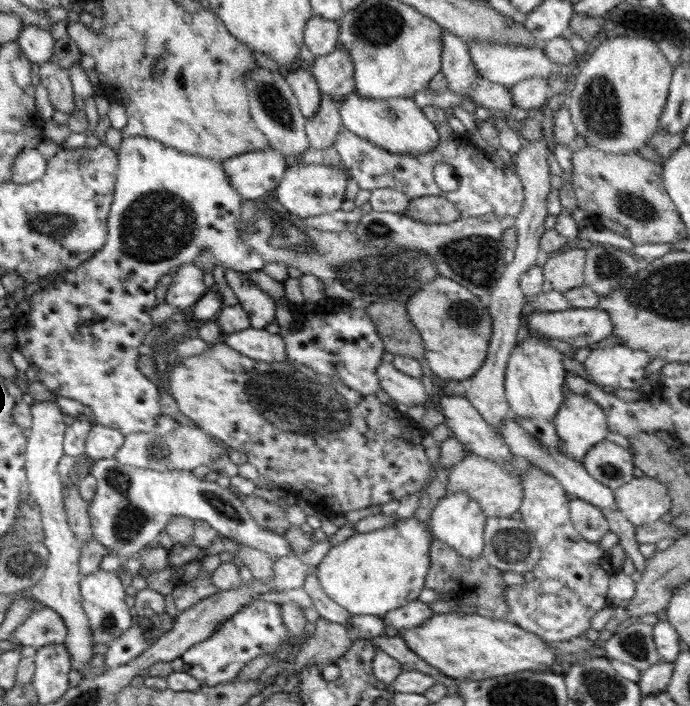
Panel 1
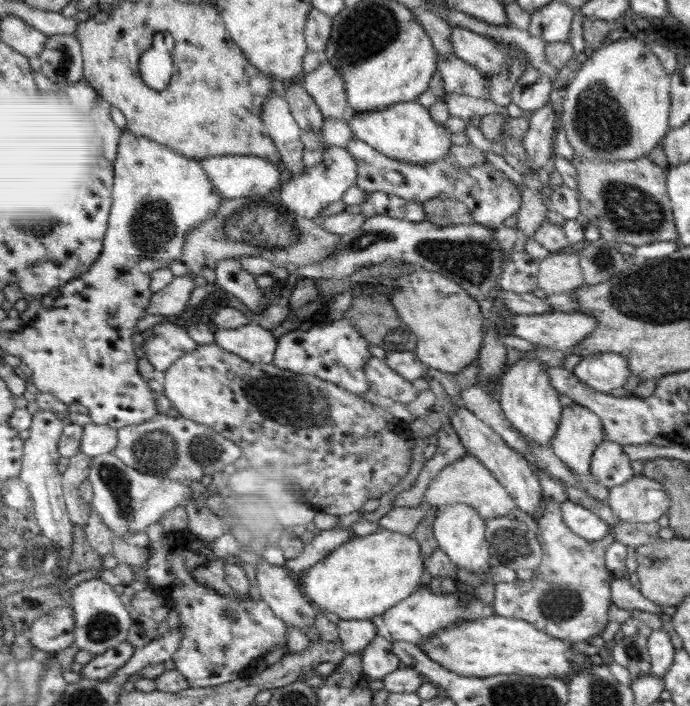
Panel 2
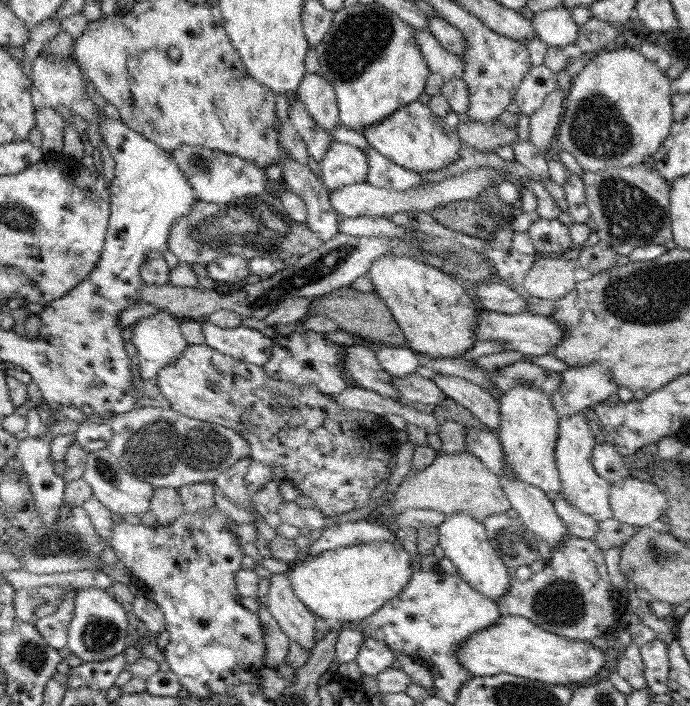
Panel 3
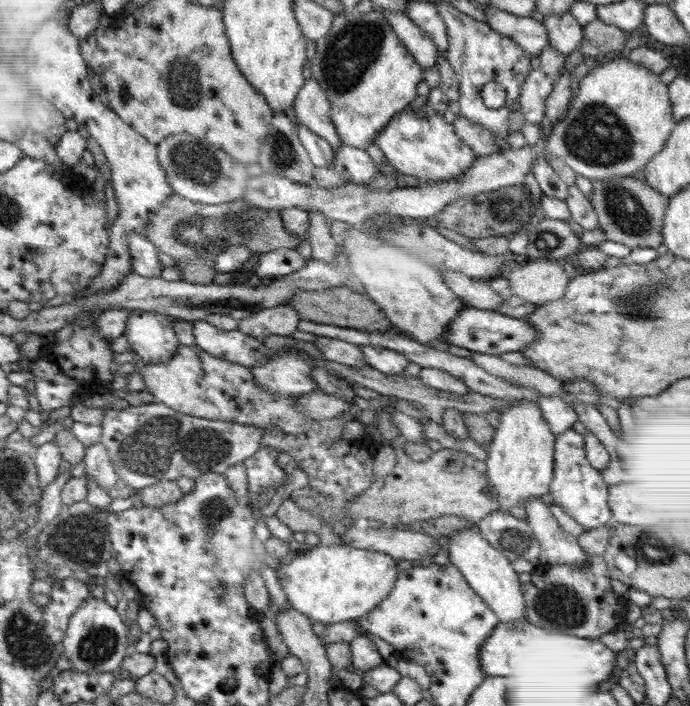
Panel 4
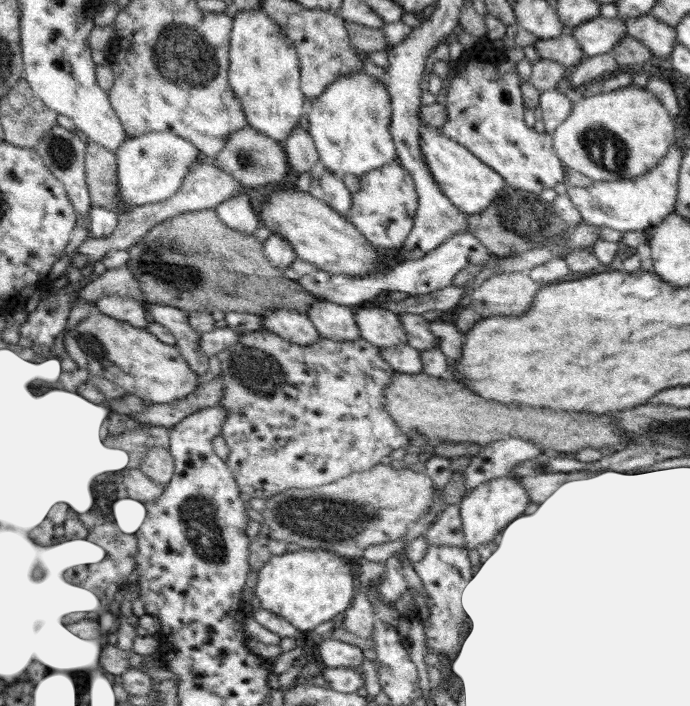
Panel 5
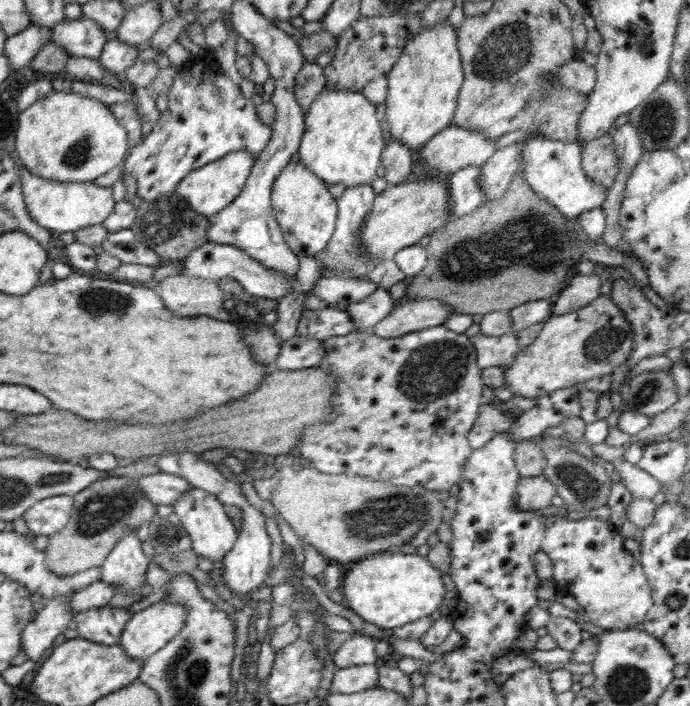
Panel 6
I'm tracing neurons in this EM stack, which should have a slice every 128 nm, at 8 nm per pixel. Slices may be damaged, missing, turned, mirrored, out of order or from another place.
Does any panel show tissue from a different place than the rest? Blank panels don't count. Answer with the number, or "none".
none

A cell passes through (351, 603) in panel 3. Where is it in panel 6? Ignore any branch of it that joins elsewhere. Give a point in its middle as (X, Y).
(386, 590)

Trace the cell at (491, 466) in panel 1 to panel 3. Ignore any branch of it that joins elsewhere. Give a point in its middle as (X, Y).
(457, 483)

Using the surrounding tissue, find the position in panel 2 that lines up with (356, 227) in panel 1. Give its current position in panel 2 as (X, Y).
(356, 227)

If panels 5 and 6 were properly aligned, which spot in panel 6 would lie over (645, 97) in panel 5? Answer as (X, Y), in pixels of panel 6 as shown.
(44, 97)

